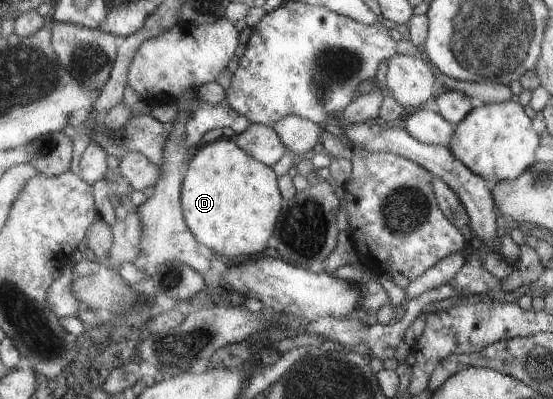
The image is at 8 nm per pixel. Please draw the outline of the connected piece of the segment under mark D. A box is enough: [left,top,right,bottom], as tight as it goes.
[181,137,284,261]

